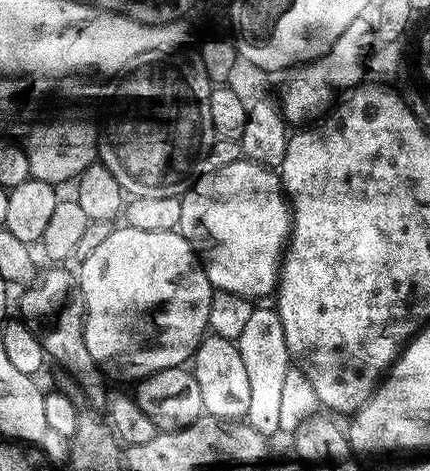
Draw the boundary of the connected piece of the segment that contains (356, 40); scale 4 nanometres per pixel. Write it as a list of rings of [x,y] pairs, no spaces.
[[[363,16],[352,20],[352,24],[344,28],[340,40],[336,40],[336,44],[332,44],[332,48],[328,48],[324,56],[320,56],[314,62],[303,62],[302,65],[295,66],[289,71],[283,77],[286,79],[282,82],[282,98],[280,97],[282,116],[287,123],[294,128],[317,123],[335,105],[339,97],[337,94],[341,90],[349,92],[363,81],[375,45],[373,21]]]

